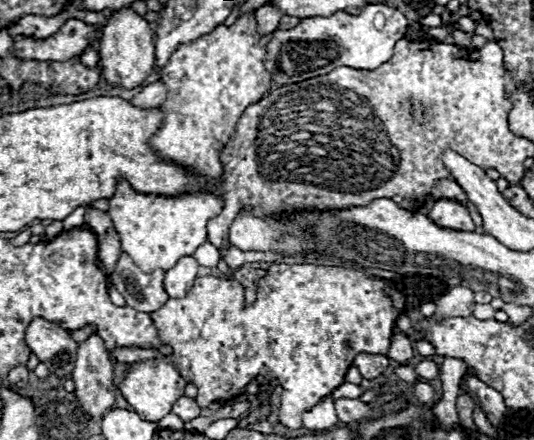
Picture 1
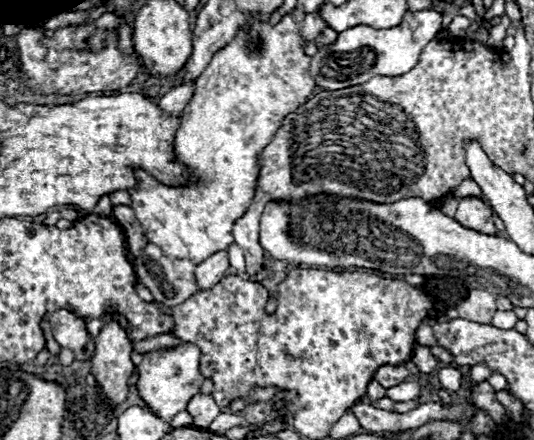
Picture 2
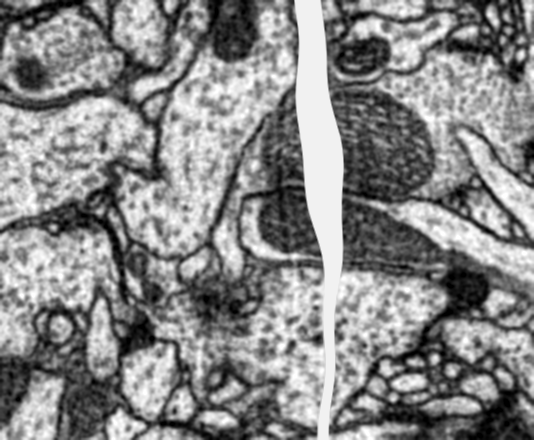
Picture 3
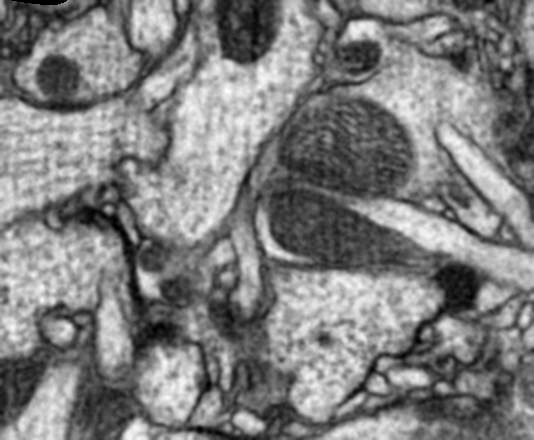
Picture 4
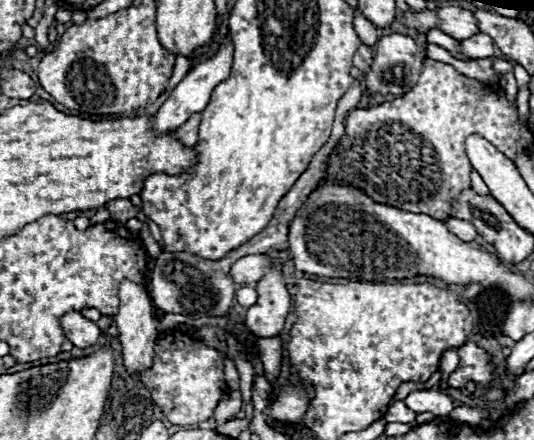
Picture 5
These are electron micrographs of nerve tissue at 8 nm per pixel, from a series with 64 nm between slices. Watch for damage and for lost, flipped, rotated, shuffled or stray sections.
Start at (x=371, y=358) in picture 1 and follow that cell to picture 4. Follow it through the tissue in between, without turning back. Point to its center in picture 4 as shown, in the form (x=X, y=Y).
(x=383, y=364)

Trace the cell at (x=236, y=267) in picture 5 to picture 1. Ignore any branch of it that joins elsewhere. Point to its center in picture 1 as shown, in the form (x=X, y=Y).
(x=180, y=280)

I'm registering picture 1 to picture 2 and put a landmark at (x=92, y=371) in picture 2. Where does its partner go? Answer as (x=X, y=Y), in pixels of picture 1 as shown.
(x=72, y=376)

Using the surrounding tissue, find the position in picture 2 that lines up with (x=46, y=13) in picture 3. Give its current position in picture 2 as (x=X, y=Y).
(x=64, y=18)

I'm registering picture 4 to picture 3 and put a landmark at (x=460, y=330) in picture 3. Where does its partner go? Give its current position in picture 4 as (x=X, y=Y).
(x=452, y=330)

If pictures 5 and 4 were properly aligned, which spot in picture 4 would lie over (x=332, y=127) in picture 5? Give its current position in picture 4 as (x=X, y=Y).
(x=291, y=112)

